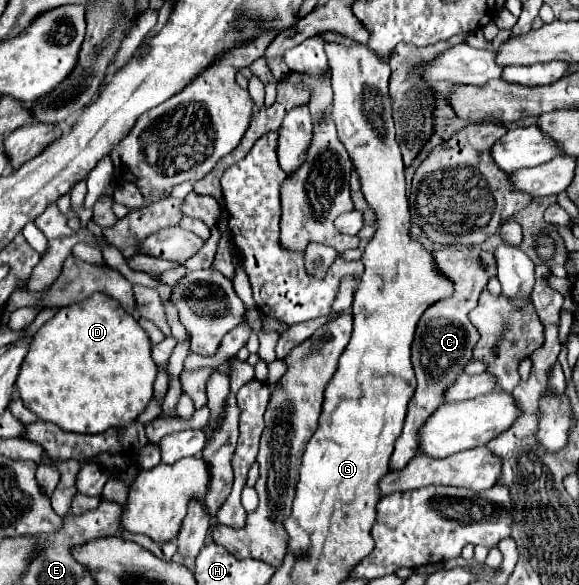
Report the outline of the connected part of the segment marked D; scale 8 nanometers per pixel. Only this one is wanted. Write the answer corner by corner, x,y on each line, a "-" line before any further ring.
92,294
82,302
60,308
38,332
20,366
16,388
28,410
40,420
54,422
60,428
84,434
104,432
108,428
134,422
152,400
152,386
158,374
150,356
150,338
134,316
126,314
116,300
104,294

